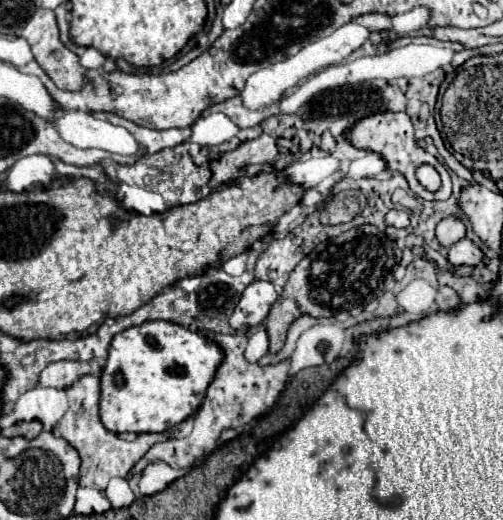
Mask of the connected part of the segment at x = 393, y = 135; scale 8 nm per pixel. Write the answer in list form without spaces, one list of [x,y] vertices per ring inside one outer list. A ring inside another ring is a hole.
[[[377,113],[375,117],[365,117],[363,121],[357,121],[349,131],[347,131],[347,137],[349,141],[359,147],[359,149],[369,149],[369,151],[375,151],[379,153],[385,161],[387,161],[387,167],[391,171],[399,171],[407,177],[409,181],[409,187],[413,193],[417,193],[421,199],[449,199],[451,195],[451,179],[449,179],[449,173],[447,169],[433,157],[429,155],[425,149],[421,149],[413,137],[413,123],[411,119],[405,115],[405,113]],[[419,165],[431,165],[437,169],[437,173],[441,175],[441,187],[437,191],[427,191],[415,177],[415,171]]]

